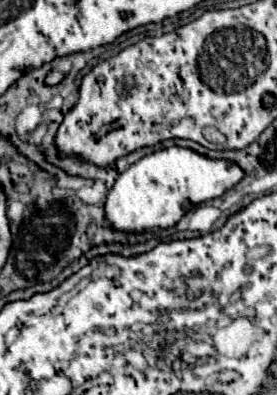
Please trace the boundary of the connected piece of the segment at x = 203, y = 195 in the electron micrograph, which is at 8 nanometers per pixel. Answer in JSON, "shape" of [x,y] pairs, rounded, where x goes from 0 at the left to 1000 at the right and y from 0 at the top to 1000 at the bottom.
{"shape":[[[639,370],[567,380],[466,420],[415,456],[379,511],[386,562],[401,562],[408,582],[466,592],[509,592],[552,577],[617,577],[675,542],[675,532],[812,491],[877,446],[877,430],[819,405],[755,405]]]}

